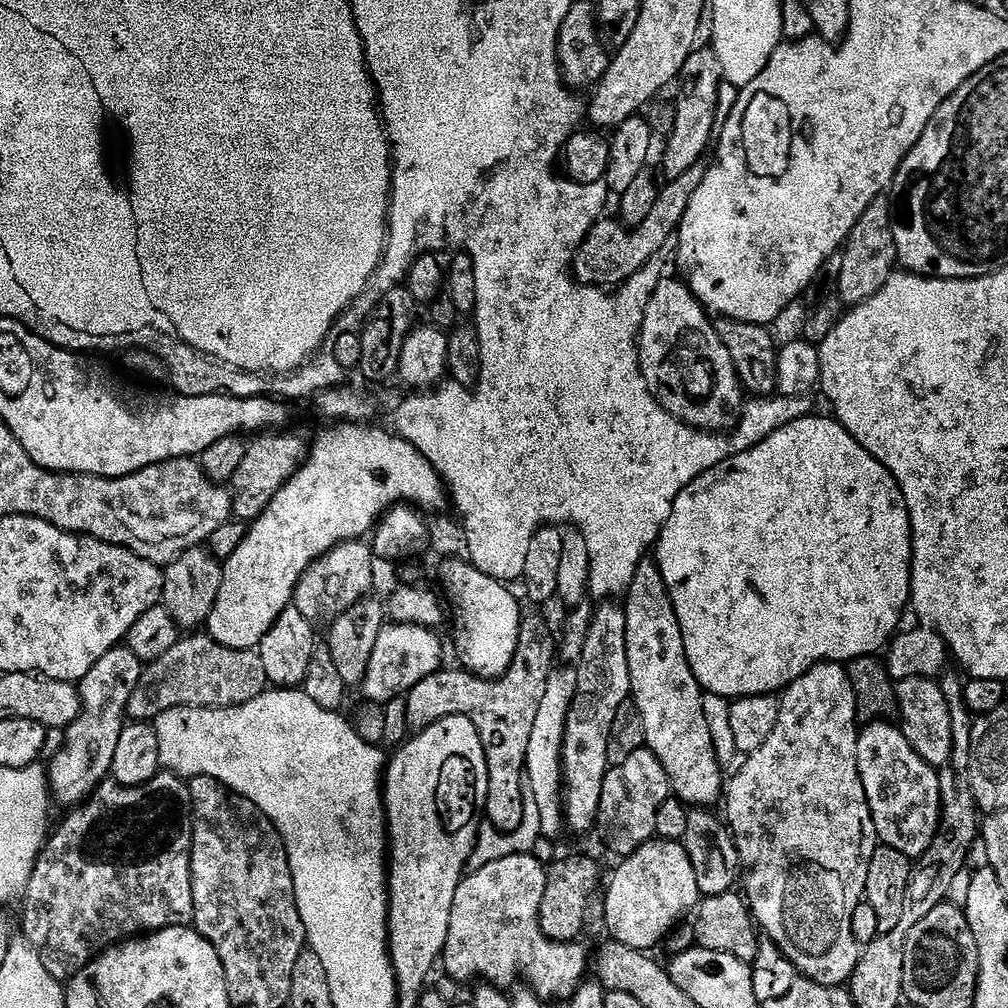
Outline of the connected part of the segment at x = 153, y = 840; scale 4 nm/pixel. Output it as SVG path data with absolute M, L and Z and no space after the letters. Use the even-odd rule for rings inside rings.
M162 770L150 782L142 786L122 786L114 779L101 781L91 796L82 803L75 805L67 813L68 816L60 825L55 825L54 831L47 837L46 843L40 849L36 865L32 868L32 876L28 886L22 893L24 900L24 932L23 939L42 958L42 966L50 970L54 979L67 982L82 971L90 961L96 959L101 952L121 943L125 938L136 938L141 934L158 932L162 928L183 928L193 923L194 894L192 893L192 803L190 802L189 781L175 772Z

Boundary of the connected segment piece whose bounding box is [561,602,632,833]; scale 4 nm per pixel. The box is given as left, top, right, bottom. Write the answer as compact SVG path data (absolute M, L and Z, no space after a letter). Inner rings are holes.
M600 602L595 605L576 672L577 694L569 708L561 747L563 823L576 832L591 833L596 826L602 782L610 767L610 726L618 715L618 706L622 706L632 694L630 666L626 658L626 614L619 603Z

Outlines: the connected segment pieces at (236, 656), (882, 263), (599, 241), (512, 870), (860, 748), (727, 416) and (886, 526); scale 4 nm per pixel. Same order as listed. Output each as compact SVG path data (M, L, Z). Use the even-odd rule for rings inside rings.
M188 634L141 671L126 716L132 722L155 722L166 710L175 708L237 708L269 688L259 651L234 650L214 642L210 635Z
M887 195L874 198L870 206L858 218L854 230L848 235L843 245L843 269L838 285L838 297L844 306L864 304L886 286L886 282L894 275L896 259L896 243L892 229L892 213L894 205Z
M698 163L686 170L686 174L682 174L677 180L668 180L666 186L660 188L658 198L654 202L654 210L650 210L646 222L642 222L637 228L631 229L616 218L597 220L572 261L572 271L576 279L582 284L593 286L620 286L638 270L642 270L642 266L646 266L648 260L661 255L665 251L663 248L667 246L668 239L677 235L682 218L690 206L690 198L694 198L694 190L698 190L705 171L705 165Z
M526 852L469 871L454 894L442 968L444 964L456 980L481 976L483 983L505 990L521 976L545 1002L564 1002L573 996L589 975L588 952L583 943L563 944L542 934L540 907L547 877L546 864Z
M892 722L863 725L856 737L858 774L866 790L866 802L874 822L879 843L898 850L910 858L918 858L930 850L940 825L940 778L906 742L903 731Z
M665 278L654 290L644 308L644 317L638 333L638 355L640 376L646 382L649 392L656 397L656 403L664 407L675 420L701 432L727 433L735 428L744 412L746 392L741 387L739 374L730 358L730 352L716 333L715 323L703 304L697 300L683 279Z
M816 415L803 416L786 426L782 426L782 430L774 430L774 434L770 434L770 438L758 442L758 446L754 446L750 451L726 458L718 466L706 470L701 476L690 481L686 486L686 490L682 490L682 494L678 494L678 498L674 502L674 510L670 514L666 526L660 532L660 539L654 545L654 562L659 566L662 578L666 582L666 590L668 591L668 597L672 599L674 614L678 614L678 622L682 626L682 642L686 646L686 658L690 662L690 670L694 670L694 678L700 683L700 687L705 693L725 698L776 694L794 683L798 678L802 678L802 674L809 672L816 664L847 662L859 656L876 656L879 653L879 648L881 647L881 651L897 635L898 629L901 627L901 625L899 626L900 615L903 614L904 608L906 612L909 607L912 598L912 527L910 526L908 507L902 498L902 490L898 486L898 482L890 474L890 470L886 470L886 466L882 466L882 462L878 462L878 458L871 456L841 426L839 420L831 415L828 415L829 417Z

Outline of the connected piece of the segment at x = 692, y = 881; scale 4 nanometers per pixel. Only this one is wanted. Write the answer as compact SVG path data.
M659 838L653 839L651 842L646 843L642 845L638 851L636 851L634 854L630 854L629 856L623 857L619 861L620 864L616 868L616 873L612 876L612 881L607 881L606 884L606 891L603 893L604 896L604 924L606 927L608 927L608 932L613 941L615 943L621 944L622 946L630 946L634 950L638 950L639 952L648 952L649 950L652 950L652 947L655 946L656 943L659 942L660 939L663 941L665 937L671 933L672 929L677 927L685 919L684 916L693 911L699 905L702 897L700 894L700 891L698 890L698 878L694 878L694 866L690 866L690 858L686 854L686 850L684 849L683 843L680 842L673 842L671 840L661 840Z

